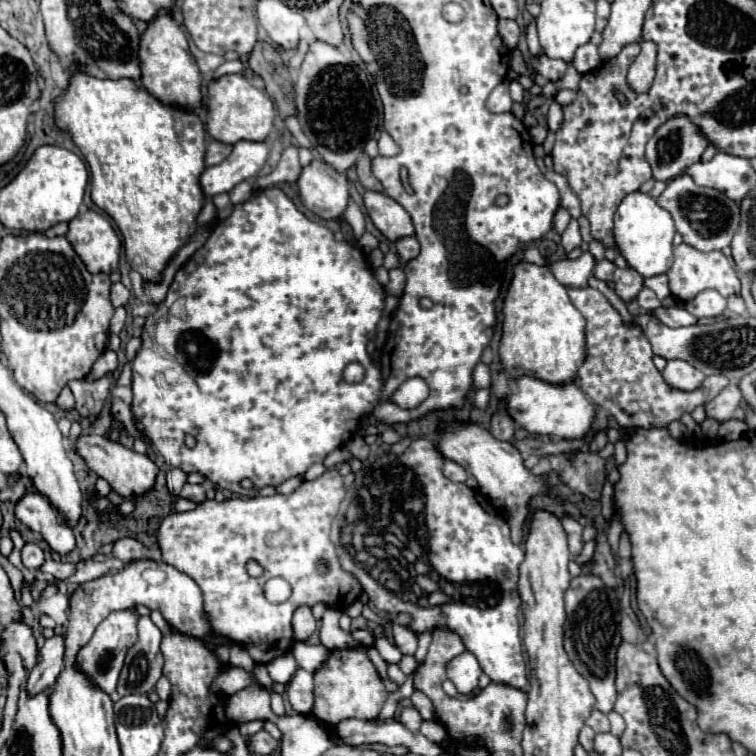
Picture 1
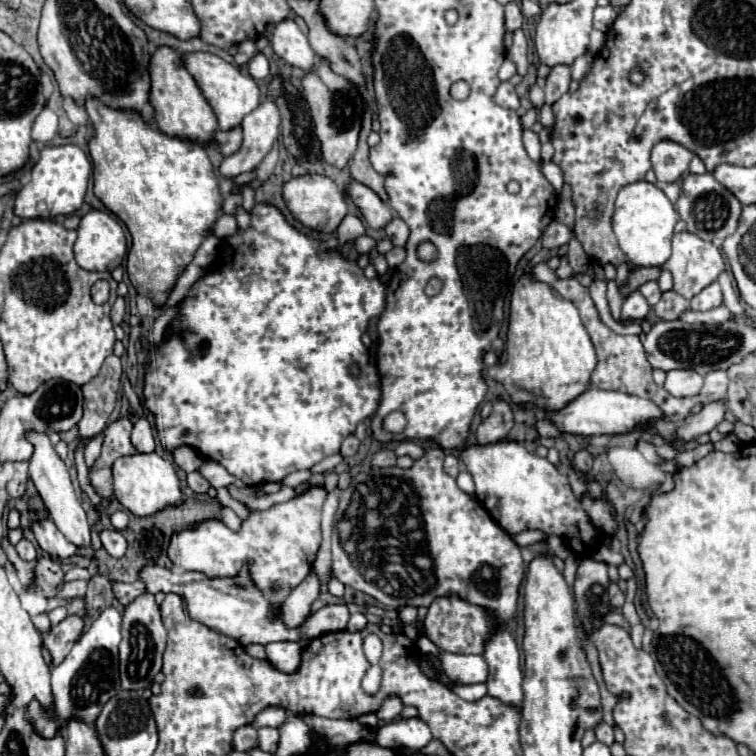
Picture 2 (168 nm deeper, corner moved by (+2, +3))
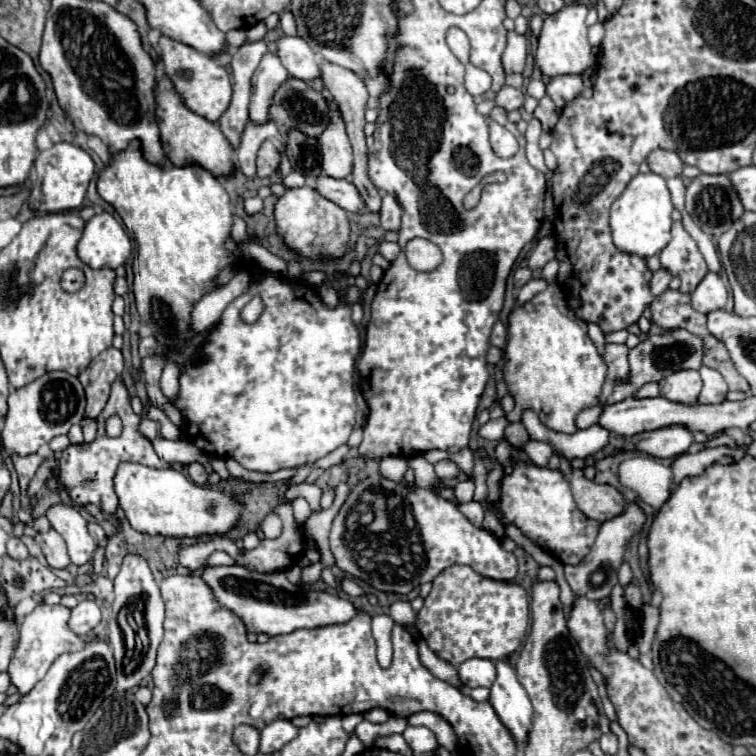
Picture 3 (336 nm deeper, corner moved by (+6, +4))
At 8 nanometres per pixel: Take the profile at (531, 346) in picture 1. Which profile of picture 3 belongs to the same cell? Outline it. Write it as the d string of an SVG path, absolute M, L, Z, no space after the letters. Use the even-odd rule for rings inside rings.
M551 286L511 310L503 366L505 384L515 402L513 411L506 416L511 423L521 421L523 410L531 408L547 428L575 432L575 416L599 402L605 370L601 354L587 336L587 324L567 310L559 286Z

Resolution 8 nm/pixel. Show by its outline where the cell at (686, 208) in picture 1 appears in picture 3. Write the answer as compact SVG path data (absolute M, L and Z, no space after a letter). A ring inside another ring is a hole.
M699 174L697 178L691 180L691 184L687 186L687 196L685 196L685 208L689 212L689 216L693 218L693 222L707 234L711 236L721 236L723 232L727 232L731 228L731 224L743 214L743 204L737 196L737 192L733 190L729 178L725 174Z

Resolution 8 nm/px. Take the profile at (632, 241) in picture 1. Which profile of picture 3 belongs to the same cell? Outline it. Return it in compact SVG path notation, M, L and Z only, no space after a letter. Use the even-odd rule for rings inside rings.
M653 172L637 174L611 206L611 232L615 246L621 252L635 254L639 258L659 254L671 240L671 214L673 204L665 180Z

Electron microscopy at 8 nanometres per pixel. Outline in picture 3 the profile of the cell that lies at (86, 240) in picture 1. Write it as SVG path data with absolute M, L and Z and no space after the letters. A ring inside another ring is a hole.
M101 212L85 222L83 236L77 244L77 256L83 264L87 264L91 268L117 268L117 266L125 264L129 254L131 254L131 240L129 240L127 232L123 230L123 226L112 214Z

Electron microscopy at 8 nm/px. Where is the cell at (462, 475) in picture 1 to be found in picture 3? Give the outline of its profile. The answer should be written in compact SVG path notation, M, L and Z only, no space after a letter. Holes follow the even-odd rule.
M441 460L435 464L435 474L441 480L449 480L449 478L455 478L459 474L459 466L453 460Z

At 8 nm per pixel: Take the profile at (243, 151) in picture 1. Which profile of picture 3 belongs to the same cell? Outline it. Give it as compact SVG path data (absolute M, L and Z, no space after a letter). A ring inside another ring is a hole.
M265 54L259 68L251 80L251 106L249 106L249 120L255 126L269 122L269 110L273 106L273 96L289 78L285 66L277 60L275 54Z

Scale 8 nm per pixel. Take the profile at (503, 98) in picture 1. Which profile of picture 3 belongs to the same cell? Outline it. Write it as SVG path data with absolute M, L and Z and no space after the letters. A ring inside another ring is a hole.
M503 86L503 88L497 92L493 104L495 104L495 106L501 106L501 108L505 108L505 110L517 110L517 108L523 106L523 100L525 100L525 94L523 94L521 90L511 88L511 86Z

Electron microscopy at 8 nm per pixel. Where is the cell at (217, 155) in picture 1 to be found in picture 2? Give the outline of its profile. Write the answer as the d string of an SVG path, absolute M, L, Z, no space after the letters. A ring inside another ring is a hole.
M237 125L237 129L229 129L229 131L217 131L215 133L215 141L221 149L221 153L233 155L241 149L241 141L243 141L243 133L241 133L241 125Z

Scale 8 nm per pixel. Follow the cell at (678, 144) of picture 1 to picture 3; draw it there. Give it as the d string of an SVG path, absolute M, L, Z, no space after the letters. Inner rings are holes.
M653 150L647 156L647 164L651 172L663 176L665 180L677 178L683 172L683 160L677 156L677 152L671 152L671 150Z

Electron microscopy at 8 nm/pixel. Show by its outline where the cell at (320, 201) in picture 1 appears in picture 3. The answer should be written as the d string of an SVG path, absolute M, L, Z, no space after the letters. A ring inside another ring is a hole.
M311 186L285 190L285 194L275 204L275 224L277 232L283 236L287 246L313 260L323 256L341 256L347 250L347 238L349 238L347 212L335 202L321 196Z

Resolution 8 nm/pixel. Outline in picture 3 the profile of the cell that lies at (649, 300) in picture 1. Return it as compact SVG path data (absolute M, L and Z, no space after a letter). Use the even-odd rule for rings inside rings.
M661 268L659 272L655 272L653 278L651 278L651 284L649 284L651 294L653 294L653 296L659 296L659 294L669 286L671 278L673 278L673 276L669 276L669 272L665 272L663 268Z

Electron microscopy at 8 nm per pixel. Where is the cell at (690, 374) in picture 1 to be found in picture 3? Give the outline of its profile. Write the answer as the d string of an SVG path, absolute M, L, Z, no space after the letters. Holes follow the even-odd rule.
M697 370L673 372L671 376L659 382L659 394L673 402L695 404L699 392L701 392L701 376Z

